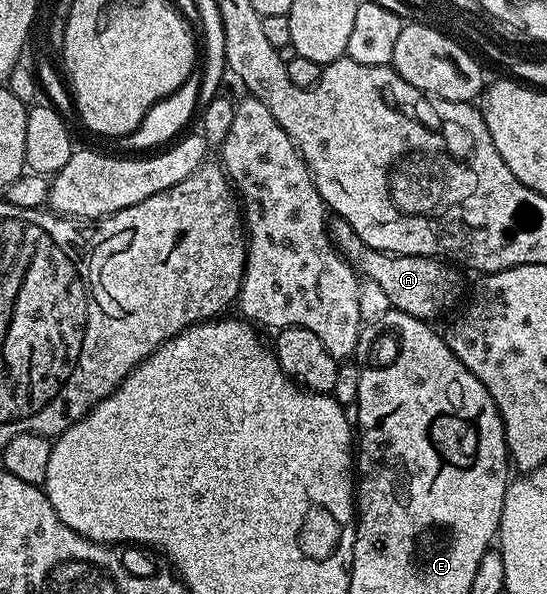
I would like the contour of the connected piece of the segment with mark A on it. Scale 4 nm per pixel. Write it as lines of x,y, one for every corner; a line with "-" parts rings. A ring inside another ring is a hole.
340,218
329,220
329,234
337,251
393,303
390,305
396,311
433,322
436,321
436,316
443,315
453,303
456,305
462,299
462,273
444,259
436,256
396,256
390,252
380,252
364,244
359,234
355,234
355,230
351,230
351,226
347,226
347,222

